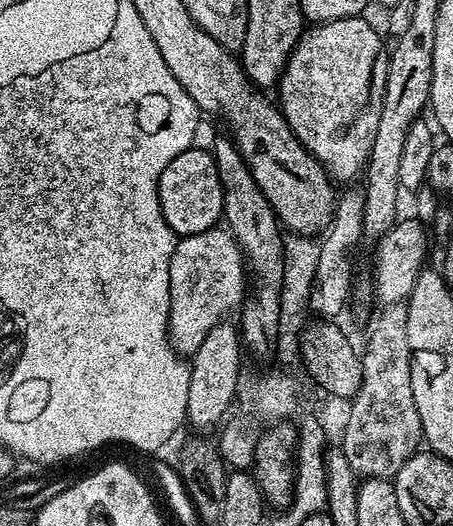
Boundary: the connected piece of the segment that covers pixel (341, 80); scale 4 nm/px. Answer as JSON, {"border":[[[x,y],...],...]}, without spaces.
{"border":[[[362,16],[341,18],[311,25],[295,44],[276,87],[282,114],[300,144],[304,144],[306,151],[326,167],[331,179],[346,182],[342,184],[353,183],[357,179],[354,177],[365,171],[370,160],[372,140],[376,140],[376,124],[380,124],[382,89],[386,83],[387,51],[382,51],[382,38],[377,28],[364,19]]]}

